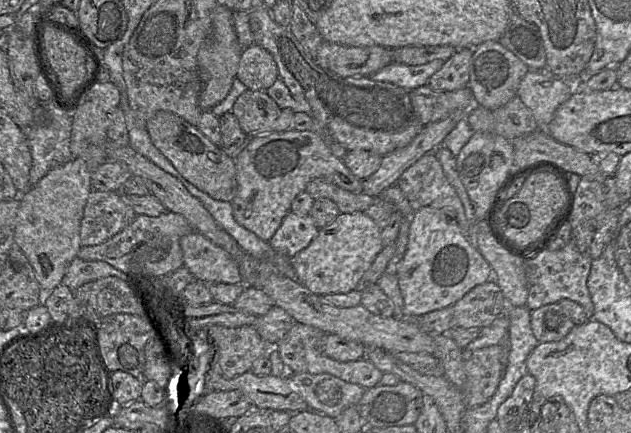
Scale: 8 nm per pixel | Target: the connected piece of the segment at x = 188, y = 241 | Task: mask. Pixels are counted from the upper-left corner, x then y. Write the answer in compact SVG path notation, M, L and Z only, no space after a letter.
M197 231L180 239L183 266L197 281L241 284L237 261L223 248L215 245Z

